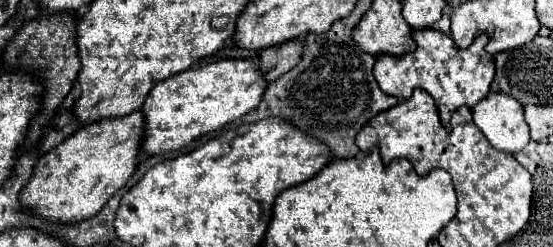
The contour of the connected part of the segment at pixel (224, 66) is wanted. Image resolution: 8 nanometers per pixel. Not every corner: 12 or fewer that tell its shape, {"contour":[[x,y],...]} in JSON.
{"contour":[[220,59],[158,83],[144,153],[178,151],[258,107],[256,59]]}

